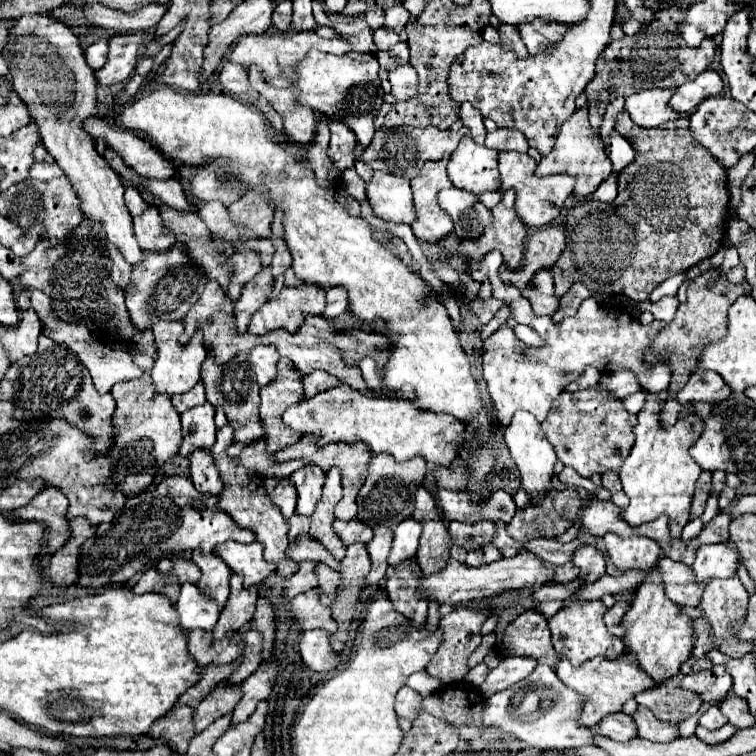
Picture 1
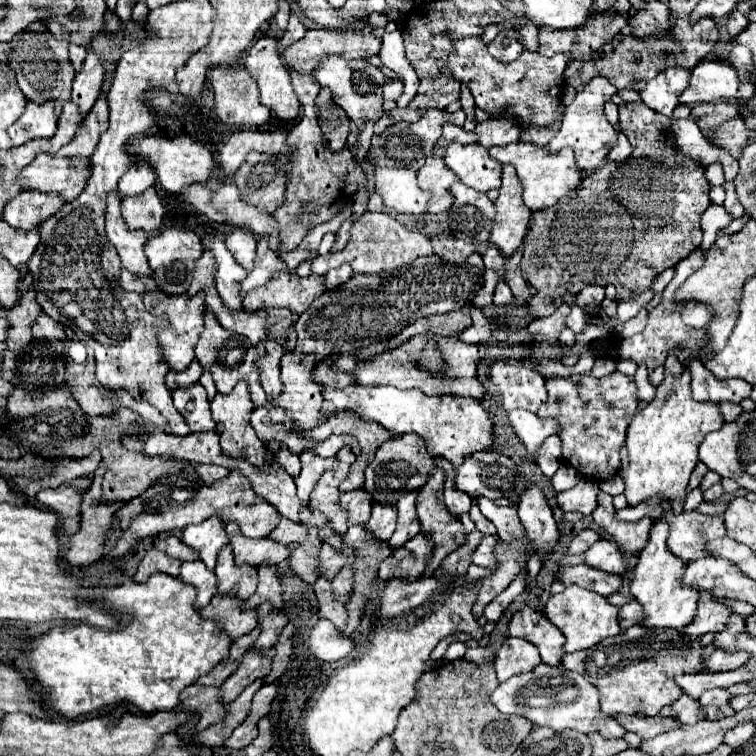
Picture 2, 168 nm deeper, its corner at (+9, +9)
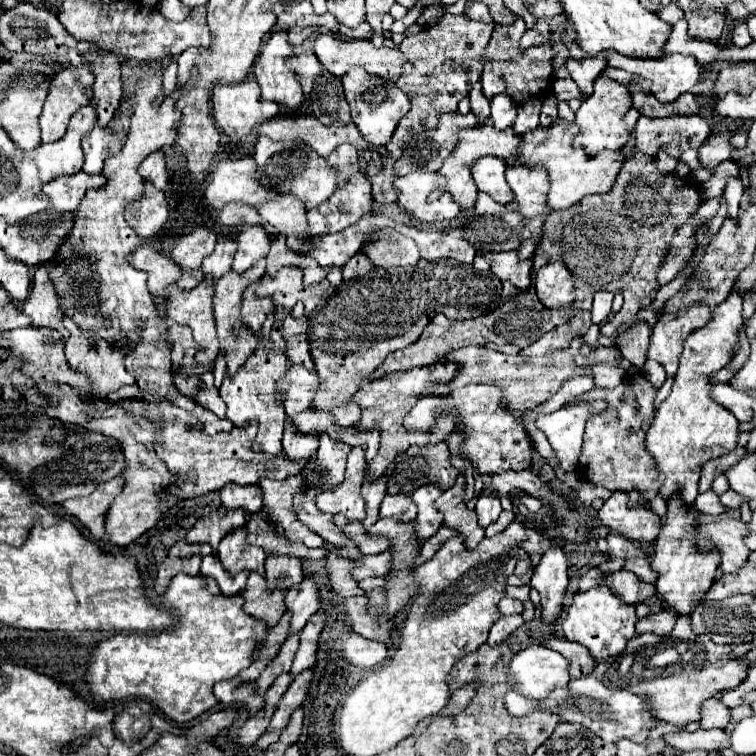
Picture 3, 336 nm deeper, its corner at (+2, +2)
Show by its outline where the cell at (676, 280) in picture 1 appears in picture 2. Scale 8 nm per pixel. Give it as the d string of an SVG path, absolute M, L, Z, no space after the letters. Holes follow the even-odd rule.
M649 290L649 292L645 292L645 294L641 294L639 298L635 298L635 300L625 300L625 302L619 302L619 308L617 308L617 320L619 322L627 322L629 318L633 318L637 312L639 312L639 308L641 306L645 306L649 300L653 298L653 292Z

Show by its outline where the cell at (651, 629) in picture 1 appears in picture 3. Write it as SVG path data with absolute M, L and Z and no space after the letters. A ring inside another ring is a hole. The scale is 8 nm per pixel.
M678 495L668 499L666 523L662 525L660 535L654 541L654 555L652 555L652 571L658 573L654 581L656 595L662 601L662 605L672 609L678 617L692 613L692 609L702 601L706 591L712 587L714 573L718 569L718 555L702 555L700 551L694 551L690 543L686 543L686 527L694 527L694 523L698 521L686 517L684 511L686 505Z

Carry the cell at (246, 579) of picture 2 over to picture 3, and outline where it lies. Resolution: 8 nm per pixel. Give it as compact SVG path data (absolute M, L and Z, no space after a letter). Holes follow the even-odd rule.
M244 527L234 531L234 535L228 535L226 539L222 539L218 547L218 559L232 575L242 571L258 571L260 575L264 575L266 553L262 551L262 547L246 547Z

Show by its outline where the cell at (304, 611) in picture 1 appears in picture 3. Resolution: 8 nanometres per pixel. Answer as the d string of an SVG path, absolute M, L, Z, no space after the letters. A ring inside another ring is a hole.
M344 597L340 601L342 605L348 607L348 625L352 627L354 633L366 637L366 639L374 639L374 641L382 641L388 643L390 641L390 633L386 627L378 627L374 623L374 617L368 615L366 611L366 597Z

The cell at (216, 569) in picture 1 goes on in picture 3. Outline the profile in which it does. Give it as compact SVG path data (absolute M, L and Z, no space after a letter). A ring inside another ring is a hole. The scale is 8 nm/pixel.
M218 509L212 511L210 515L202 517L186 535L188 543L208 543L214 549L214 555L218 553L220 541L232 533L234 529L240 529L246 525L246 513L242 509L228 511L228 509Z

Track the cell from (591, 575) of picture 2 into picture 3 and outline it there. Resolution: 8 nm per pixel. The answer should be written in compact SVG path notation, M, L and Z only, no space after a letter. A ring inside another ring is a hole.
M614 571L602 577L602 585L606 585L622 603L642 603L654 597L654 585L642 583L630 571Z

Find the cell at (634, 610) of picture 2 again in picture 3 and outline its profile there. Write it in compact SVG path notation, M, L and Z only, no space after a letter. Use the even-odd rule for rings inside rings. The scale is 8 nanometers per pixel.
M660 611L660 613L650 613L642 619L638 619L636 623L636 633L646 633L646 631L654 631L656 635L666 635L672 631L674 623L676 623L676 615L670 615L670 611Z

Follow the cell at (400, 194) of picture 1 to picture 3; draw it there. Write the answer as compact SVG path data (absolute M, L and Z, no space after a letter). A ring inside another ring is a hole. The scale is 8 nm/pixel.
M414 171L410 175L398 177L394 181L394 189L400 191L396 205L400 205L404 211L412 213L420 221L448 221L454 219L460 213L458 203L450 199L450 195L442 195L436 201L430 201L430 191L442 185L442 177L430 171Z

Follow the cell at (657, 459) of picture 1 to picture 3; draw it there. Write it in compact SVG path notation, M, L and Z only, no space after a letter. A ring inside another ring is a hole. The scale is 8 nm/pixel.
M732 291L728 299L718 305L718 315L714 315L706 327L694 331L694 335L688 335L684 343L672 391L658 407L656 417L646 433L646 451L652 455L656 471L664 477L664 483L658 491L658 495L664 499L682 493L690 485L690 501L694 503L702 465L726 451L732 451L738 443L738 419L710 399L708 375L722 369L730 361L734 347L738 345L740 327L744 327L742 299L736 291Z

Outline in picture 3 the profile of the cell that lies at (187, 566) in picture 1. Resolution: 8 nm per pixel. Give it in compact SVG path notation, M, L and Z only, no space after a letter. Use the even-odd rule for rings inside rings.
M178 541L168 549L168 555L174 555L174 557L192 557L192 555L206 557L210 553L212 553L210 545L190 545L190 543L184 543L184 541Z

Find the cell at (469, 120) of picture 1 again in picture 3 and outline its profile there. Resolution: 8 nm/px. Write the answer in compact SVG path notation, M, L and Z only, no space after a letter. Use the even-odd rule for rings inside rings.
M480 85L472 87L468 99L472 105L472 113L478 117L478 125L482 125L490 117L490 101L482 95L482 87Z

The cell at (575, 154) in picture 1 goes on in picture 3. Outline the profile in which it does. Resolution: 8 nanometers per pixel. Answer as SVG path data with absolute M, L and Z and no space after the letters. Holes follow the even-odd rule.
M600 75L594 83L594 93L590 97L586 97L580 105L580 109L576 111L576 125L578 125L578 135L572 141L574 149L584 149L586 155L596 155L604 149L608 151L620 151L626 145L628 139L628 129L624 127L624 113L632 107L632 99L630 99L630 91L620 85L618 81Z

